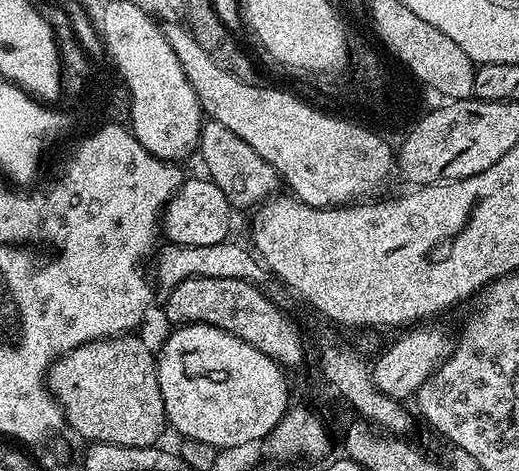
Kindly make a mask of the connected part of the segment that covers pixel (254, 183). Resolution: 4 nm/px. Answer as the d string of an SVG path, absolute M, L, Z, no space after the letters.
M214 119L202 122L200 155L201 163L205 166L204 174L215 185L219 185L219 189L223 189L223 197L227 197L230 208L253 209L264 203L266 199L278 194L277 170L267 165L267 161L263 161L263 157L259 157L259 153L255 153L255 149L251 149L247 141L243 141L243 137L235 137L235 133L227 129L227 125L219 125L219 121Z

